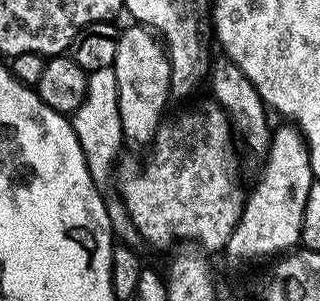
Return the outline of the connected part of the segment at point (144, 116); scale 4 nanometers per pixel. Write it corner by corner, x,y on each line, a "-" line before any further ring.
145,27
123,28
118,35
116,59
113,71
116,75
116,91
120,103
122,136
134,145
149,146
158,134
158,126
167,112
170,95
170,60
159,38

